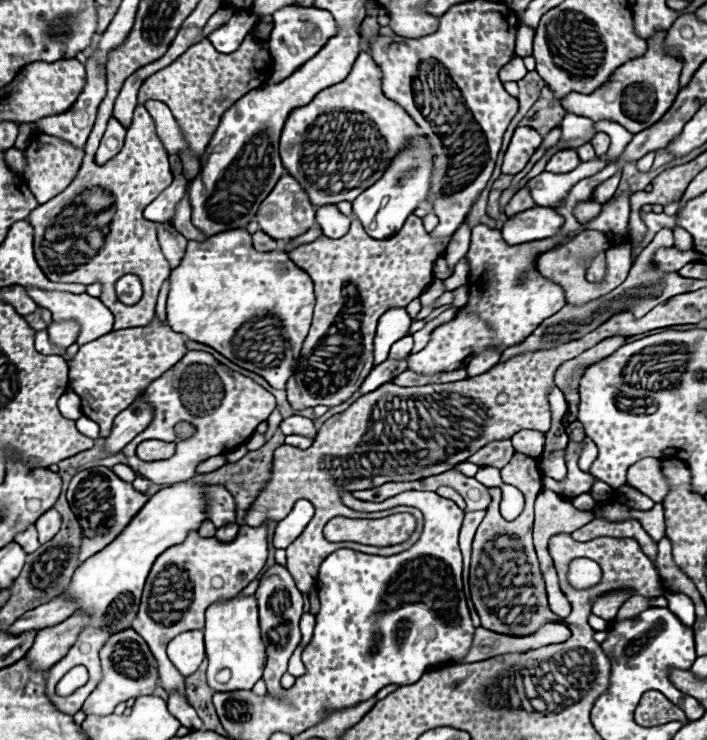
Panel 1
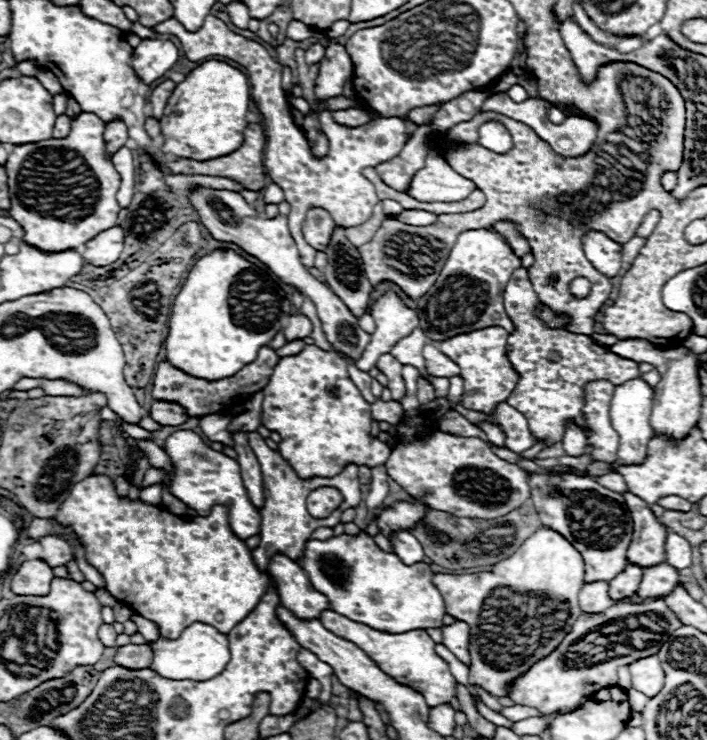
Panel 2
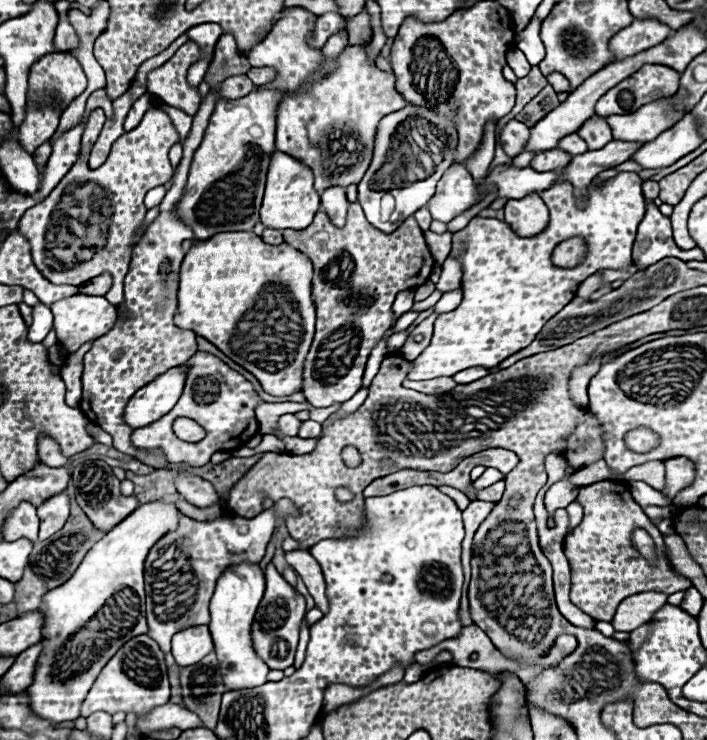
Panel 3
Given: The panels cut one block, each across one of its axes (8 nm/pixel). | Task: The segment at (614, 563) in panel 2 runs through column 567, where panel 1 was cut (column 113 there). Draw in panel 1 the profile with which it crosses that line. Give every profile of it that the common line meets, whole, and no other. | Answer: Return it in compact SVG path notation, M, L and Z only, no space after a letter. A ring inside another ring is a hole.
M96 466L96 468L88 468L88 470L80 470L68 488L68 502L72 506L72 512L78 516L80 524L82 524L82 548L78 558L86 560L86 556L92 556L94 552L102 550L102 546L110 544L110 540L114 540L114 536L118 536L118 532L122 532L122 528L128 524L128 520L134 518L134 512L138 512L138 508L142 508L142 504L146 504L148 496L134 490L132 484L122 482L110 468L106 466Z

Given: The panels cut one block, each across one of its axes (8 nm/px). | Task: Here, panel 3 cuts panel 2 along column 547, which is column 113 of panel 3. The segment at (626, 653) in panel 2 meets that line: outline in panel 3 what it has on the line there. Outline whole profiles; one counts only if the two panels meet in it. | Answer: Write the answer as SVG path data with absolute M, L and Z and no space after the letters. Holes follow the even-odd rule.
M142 634L134 640L128 640L102 668L98 680L94 682L92 690L88 692L84 704L82 704L82 716L90 716L98 710L106 710L110 714L114 712L134 712L142 714L142 706L158 706L158 702L170 700L170 682L164 662L164 652L160 650L158 642L150 636Z

